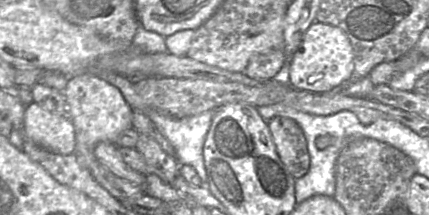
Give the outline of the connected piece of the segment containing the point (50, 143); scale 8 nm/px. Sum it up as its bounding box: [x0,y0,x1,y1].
[23,101,75,155]

